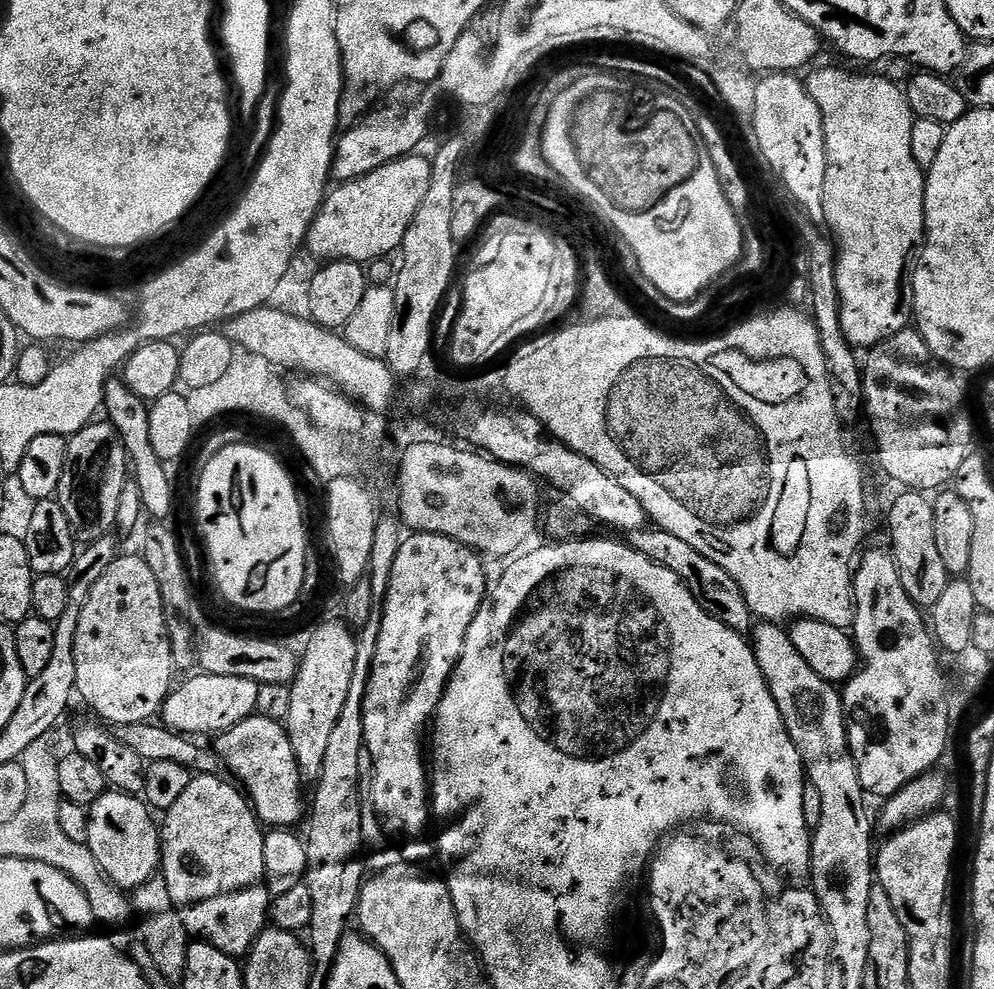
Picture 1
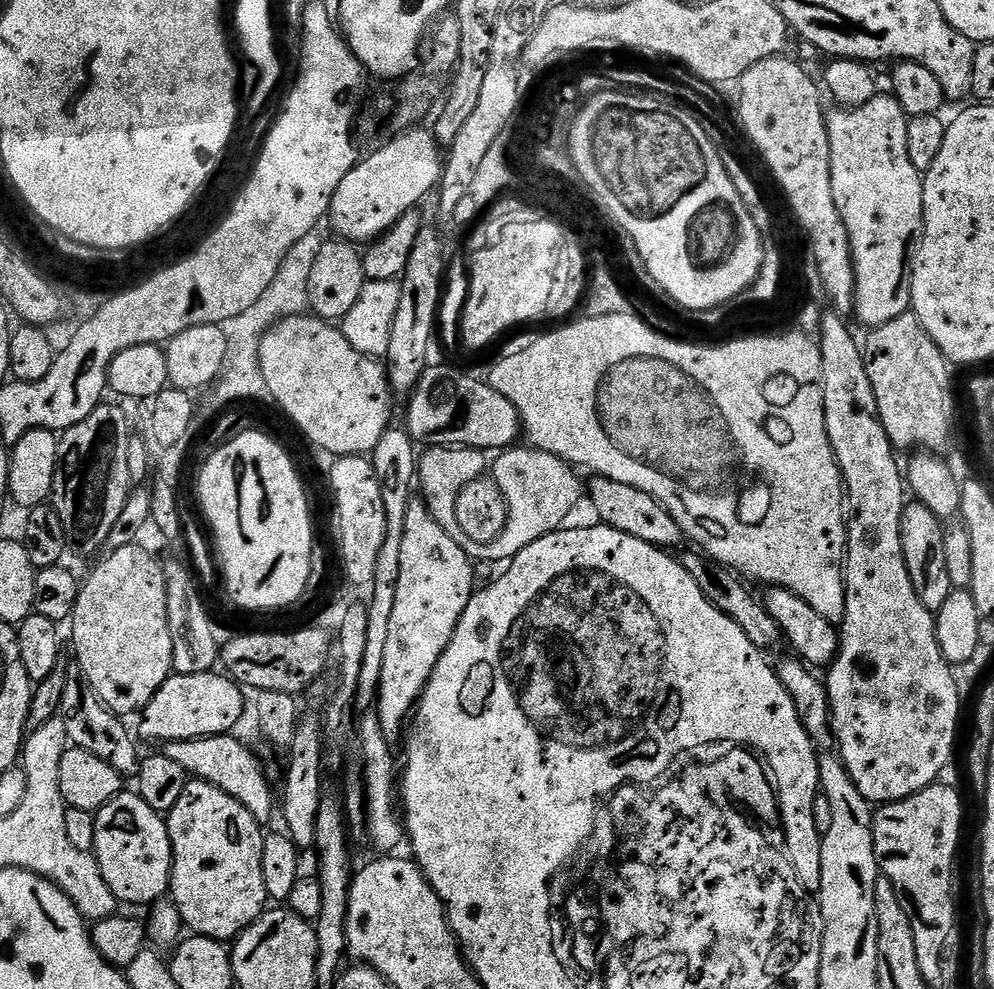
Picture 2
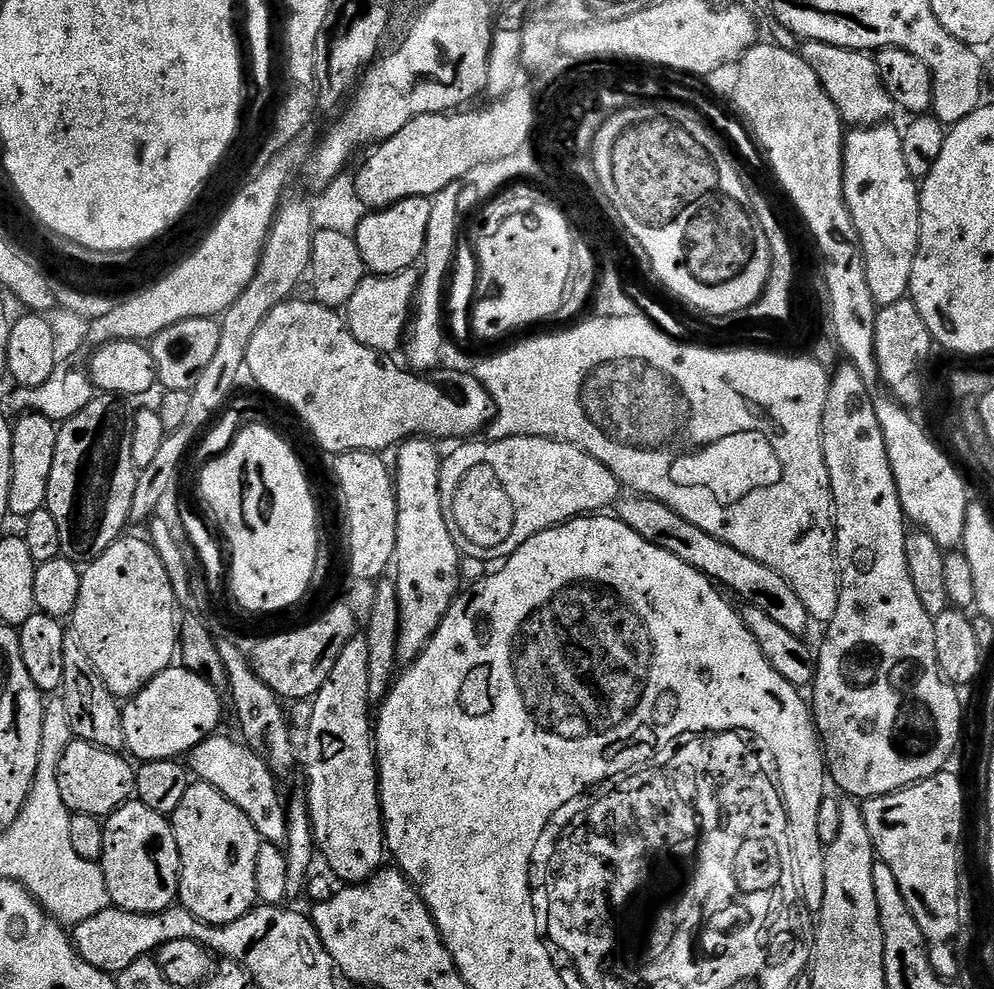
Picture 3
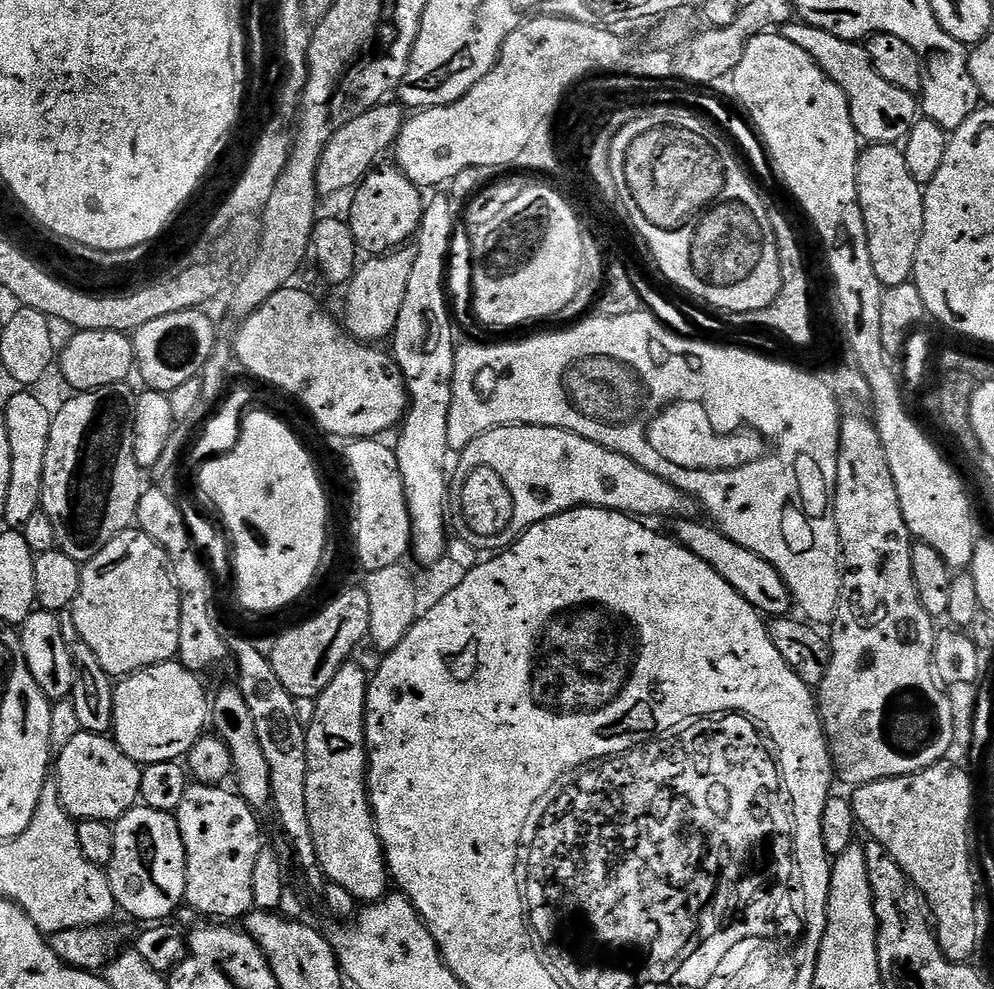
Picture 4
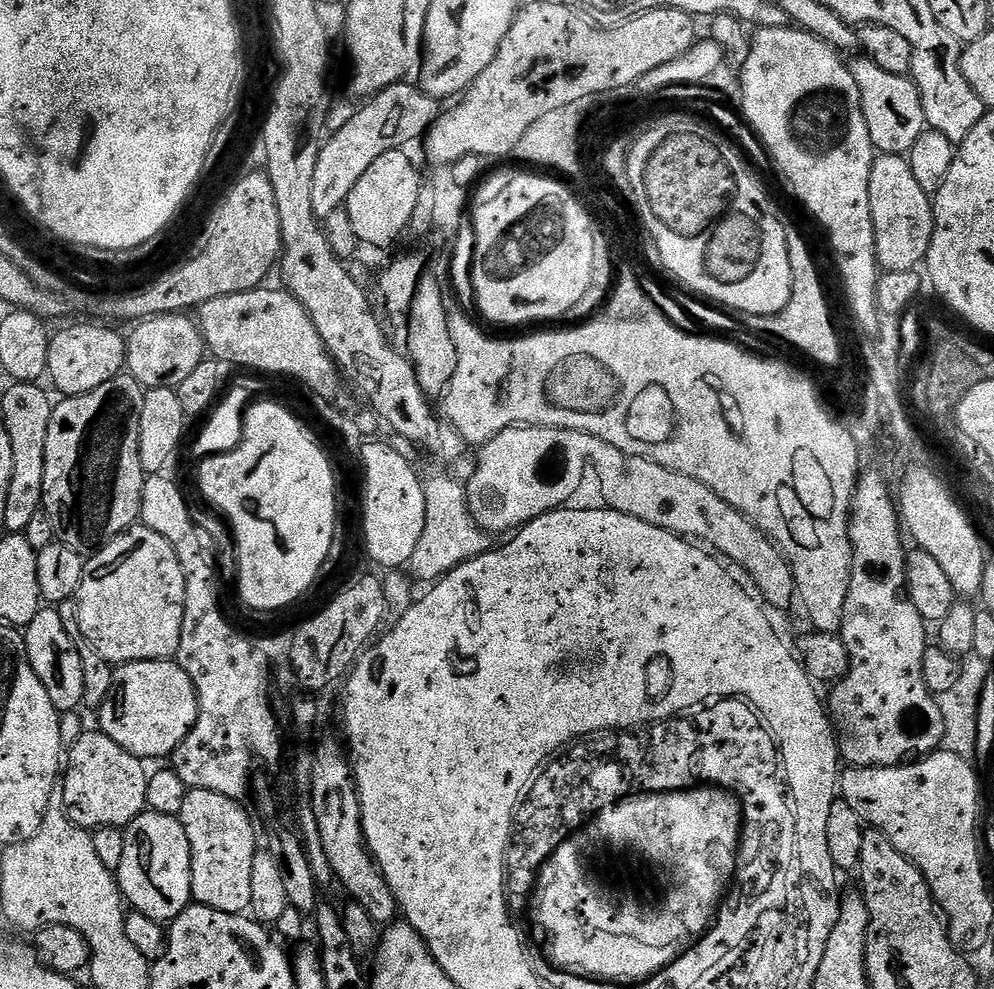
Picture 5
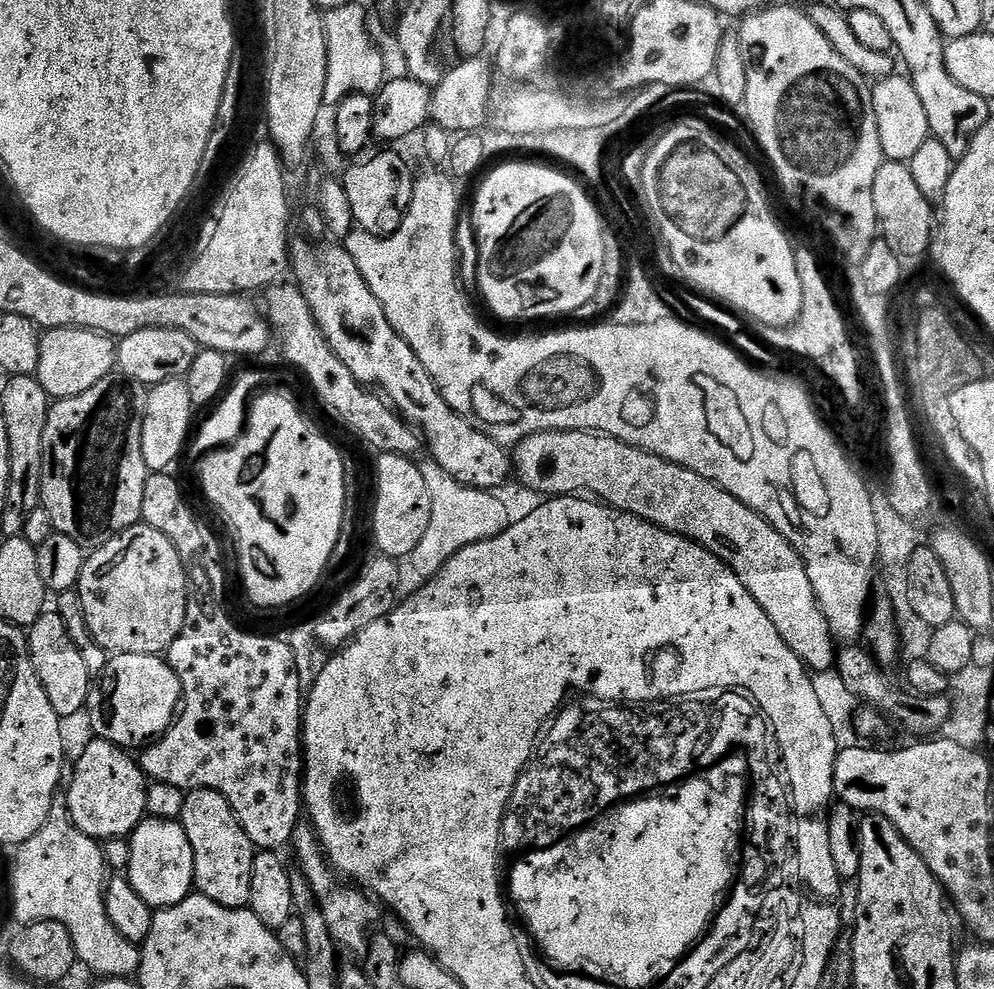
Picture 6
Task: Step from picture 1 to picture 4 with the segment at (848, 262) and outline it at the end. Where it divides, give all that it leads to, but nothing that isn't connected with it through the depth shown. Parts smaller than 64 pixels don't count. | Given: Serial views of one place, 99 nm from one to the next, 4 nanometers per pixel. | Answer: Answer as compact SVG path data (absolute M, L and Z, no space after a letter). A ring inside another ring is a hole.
M868 144L860 154L860 161L856 167L856 181L858 202L862 210L862 218L866 222L870 262L874 262L874 274L878 274L878 282L885 288L909 283L912 280L914 262L918 254L918 242L922 238L924 188L918 182L914 182L914 177L906 166L903 151L895 144Z

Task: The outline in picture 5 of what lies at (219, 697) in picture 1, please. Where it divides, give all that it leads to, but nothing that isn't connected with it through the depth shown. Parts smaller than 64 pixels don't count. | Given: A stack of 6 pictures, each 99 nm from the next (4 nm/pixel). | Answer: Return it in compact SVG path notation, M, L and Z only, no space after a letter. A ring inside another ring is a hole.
M175 659L143 660L119 665L113 671L110 690L98 710L99 731L118 742L122 750L151 762L171 757L198 722L198 698L190 674Z

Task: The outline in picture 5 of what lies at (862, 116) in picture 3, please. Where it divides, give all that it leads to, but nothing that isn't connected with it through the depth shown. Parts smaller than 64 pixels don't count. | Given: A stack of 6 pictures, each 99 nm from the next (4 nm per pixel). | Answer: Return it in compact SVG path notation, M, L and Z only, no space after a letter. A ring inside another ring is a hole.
M857 56L856 61L851 61L850 67L854 82L858 82L858 90L862 94L862 114L866 114L872 147L885 156L904 156L926 131L918 86L908 76L890 74L867 56Z

